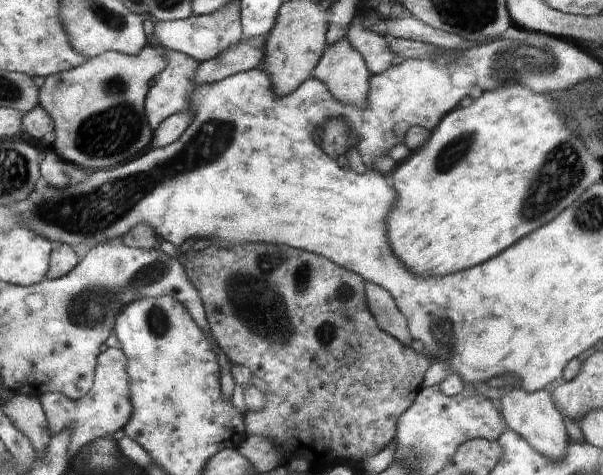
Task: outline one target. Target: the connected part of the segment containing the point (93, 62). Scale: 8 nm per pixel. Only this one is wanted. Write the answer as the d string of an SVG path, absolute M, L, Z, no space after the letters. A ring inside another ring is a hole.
M153 38L137 56L121 52L102 53L88 59L84 66L47 78L41 89L41 103L56 122L56 132L50 140L52 149L63 160L89 173L115 169L149 152L156 137L156 128L148 118L146 103L154 79L169 66L169 52L171 49L165 48L161 40Z

